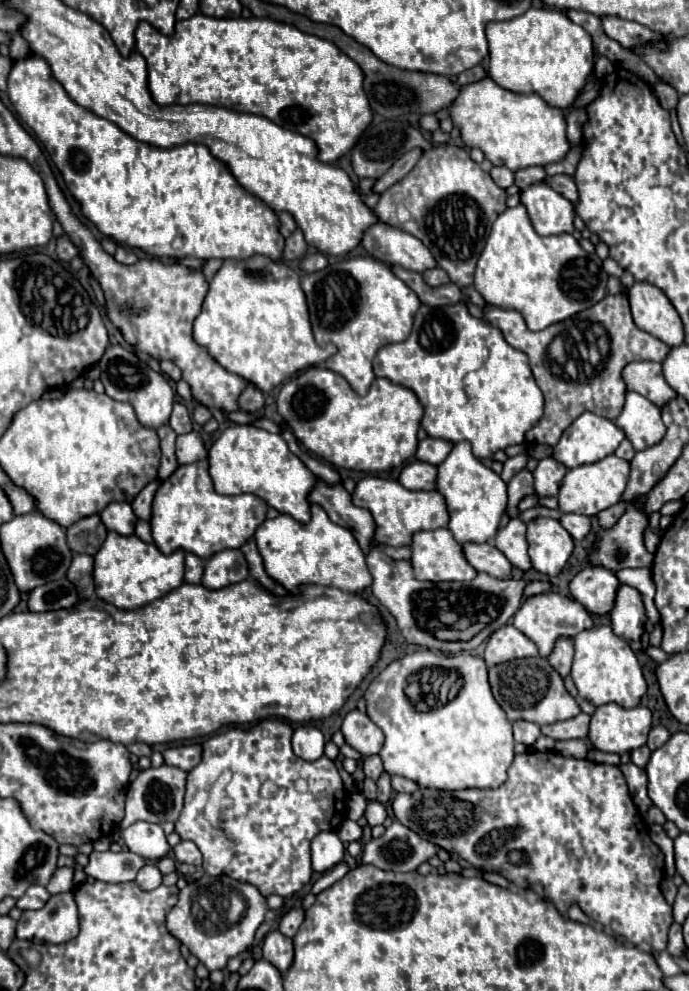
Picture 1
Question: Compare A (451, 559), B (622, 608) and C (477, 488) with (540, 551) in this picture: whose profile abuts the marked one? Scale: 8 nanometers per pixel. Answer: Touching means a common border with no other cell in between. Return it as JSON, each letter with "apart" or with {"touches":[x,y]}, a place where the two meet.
{"A":"apart","B":"apart","C":"apart"}

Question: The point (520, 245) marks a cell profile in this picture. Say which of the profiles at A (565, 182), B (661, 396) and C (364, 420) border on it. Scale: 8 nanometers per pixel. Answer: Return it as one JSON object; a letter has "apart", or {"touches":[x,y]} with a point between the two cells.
{"A":"apart","B":"apart","C":"apart"}

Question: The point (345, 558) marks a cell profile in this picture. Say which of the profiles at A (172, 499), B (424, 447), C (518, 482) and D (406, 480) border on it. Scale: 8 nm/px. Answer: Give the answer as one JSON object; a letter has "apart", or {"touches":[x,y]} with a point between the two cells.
{"A":{"touches":[258,526]},"B":"apart","C":"apart","D":"apart"}

